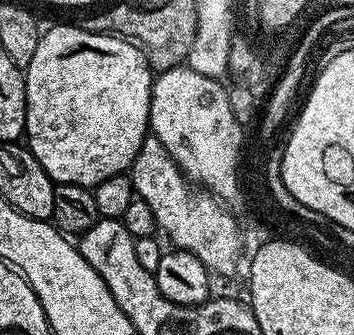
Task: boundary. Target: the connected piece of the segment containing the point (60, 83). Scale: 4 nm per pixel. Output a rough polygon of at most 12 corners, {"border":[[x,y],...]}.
{"border":[[39,36],[26,146],[56,183],[130,172],[151,122],[144,48]]}

